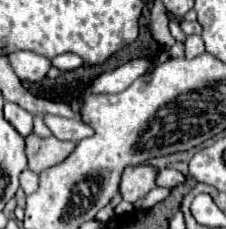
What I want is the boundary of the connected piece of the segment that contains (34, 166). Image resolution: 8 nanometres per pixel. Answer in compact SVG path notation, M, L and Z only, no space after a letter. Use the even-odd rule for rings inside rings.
M34 133L26 137L26 155L28 155L28 167L34 173L40 173L48 167L54 167L68 159L68 155L74 151L76 143L72 141L60 141L56 137L42 139Z

